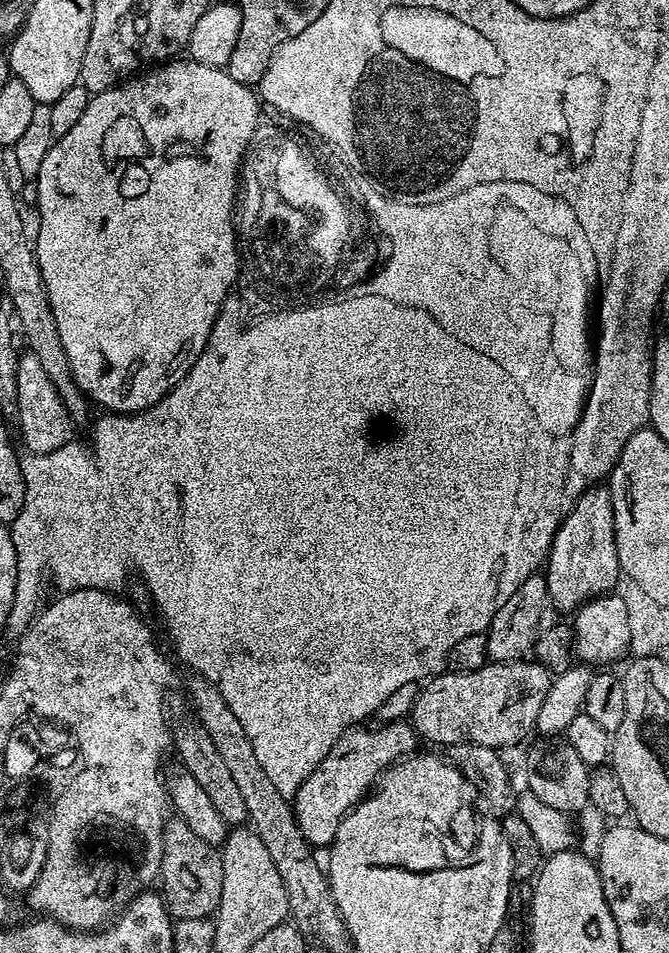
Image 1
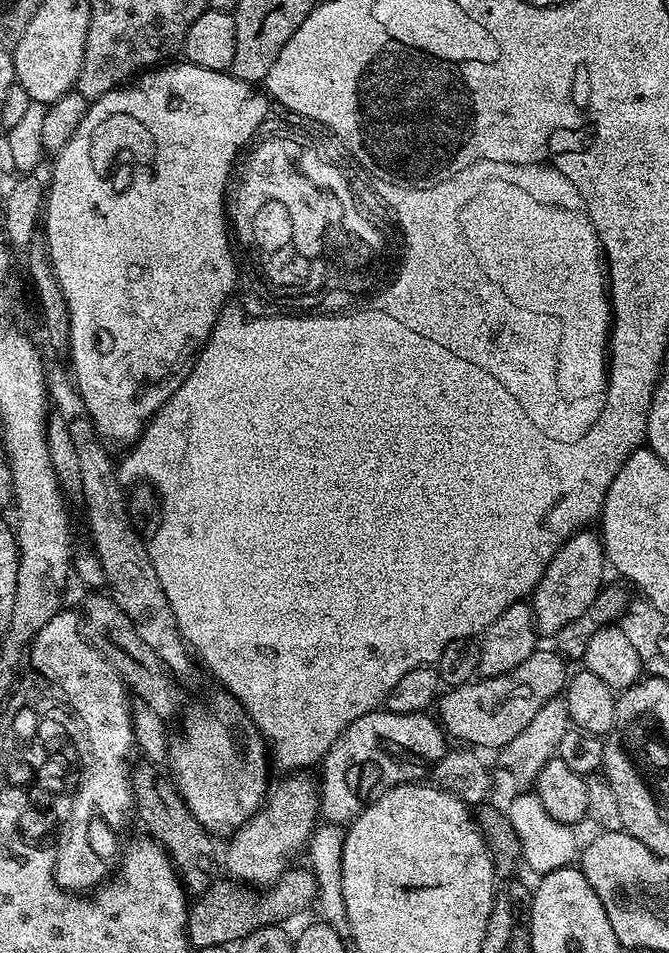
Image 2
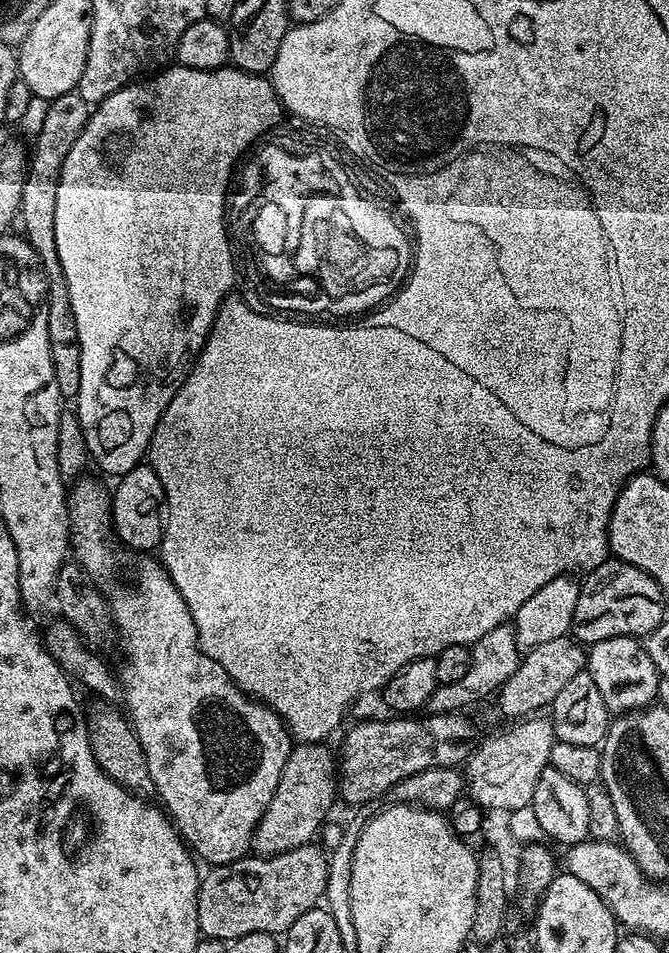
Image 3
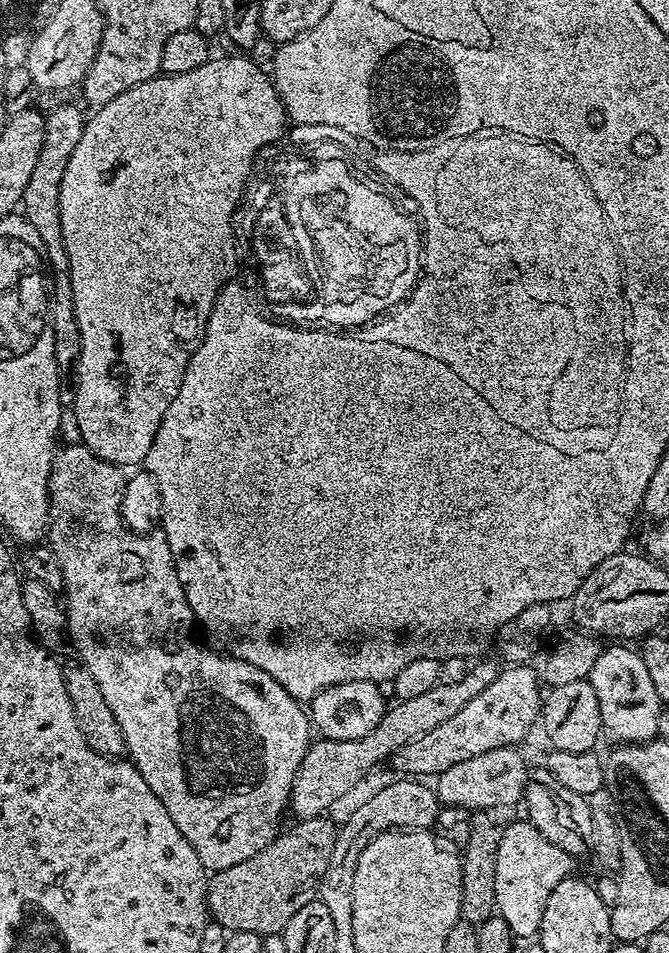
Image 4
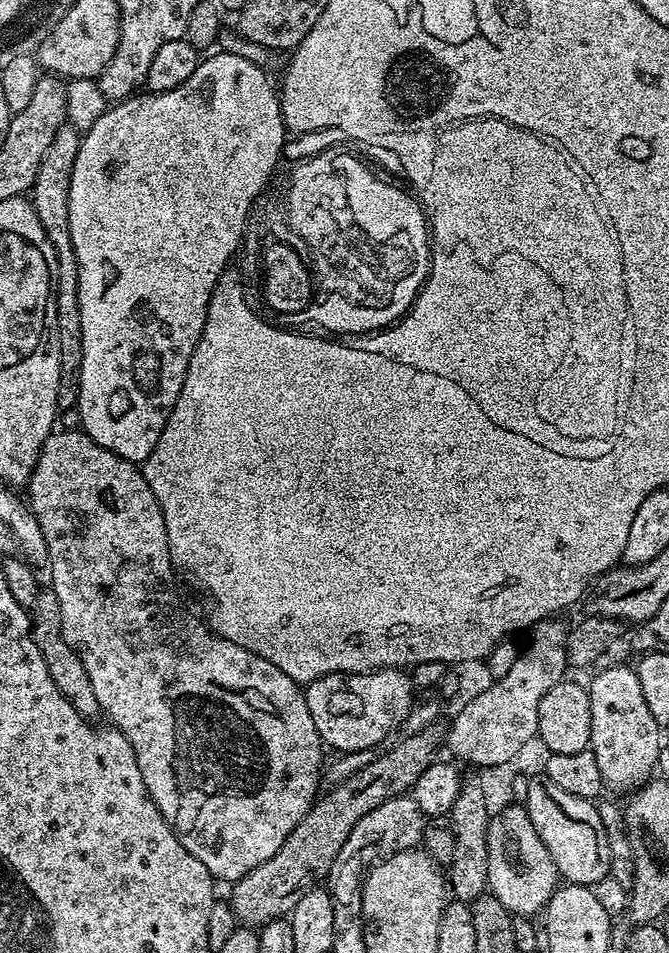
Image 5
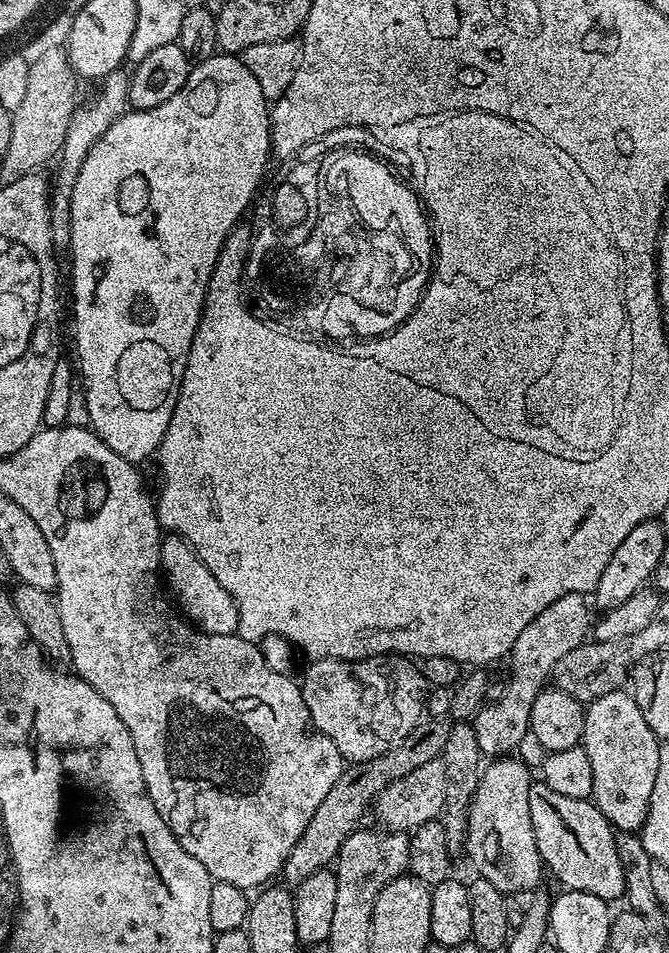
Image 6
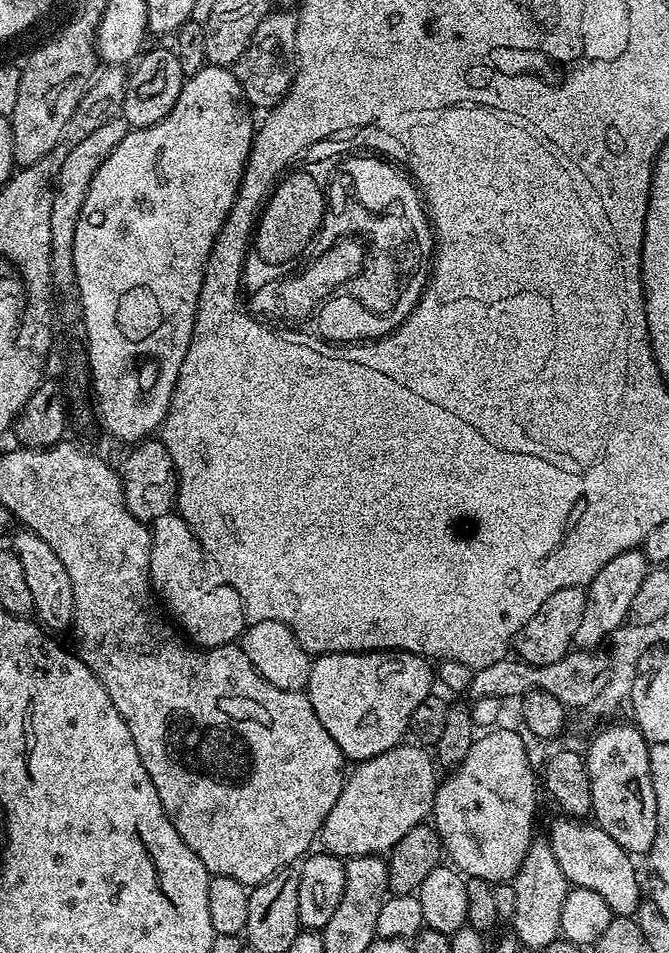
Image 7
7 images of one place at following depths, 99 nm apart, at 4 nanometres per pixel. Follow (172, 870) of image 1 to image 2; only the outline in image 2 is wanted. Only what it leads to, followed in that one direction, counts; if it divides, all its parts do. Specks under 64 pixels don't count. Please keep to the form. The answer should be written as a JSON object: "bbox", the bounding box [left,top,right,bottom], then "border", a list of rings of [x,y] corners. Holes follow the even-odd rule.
{"bbox":[131,762,214,894],"border":[[[140,762],[131,769],[132,802],[135,811],[140,811],[140,820],[144,823],[143,831],[151,836],[165,852],[168,861],[176,870],[180,883],[189,893],[199,894],[214,882],[212,876],[213,837],[190,814],[184,800],[176,793],[175,787],[167,779],[156,776],[157,769],[152,764]]]}

